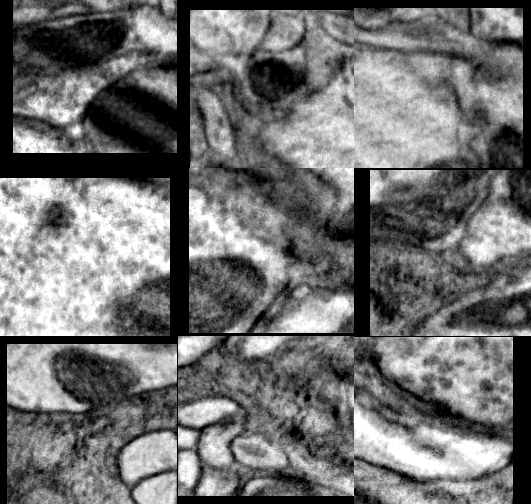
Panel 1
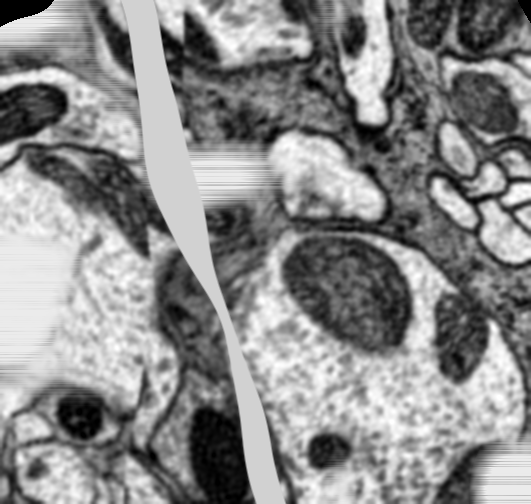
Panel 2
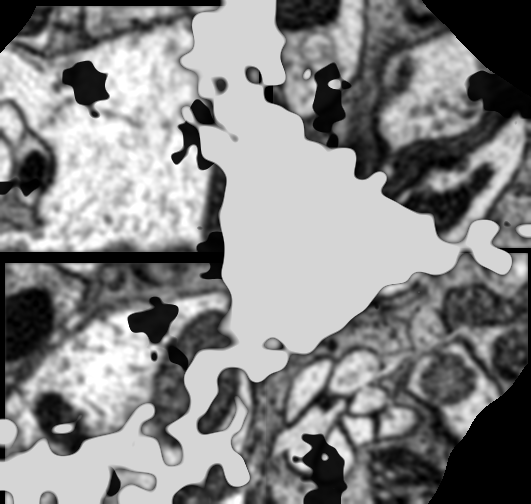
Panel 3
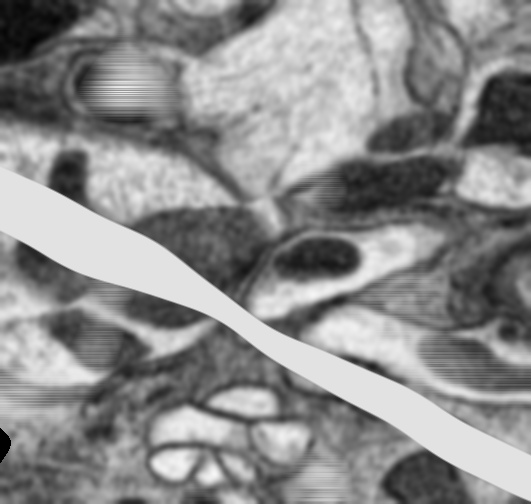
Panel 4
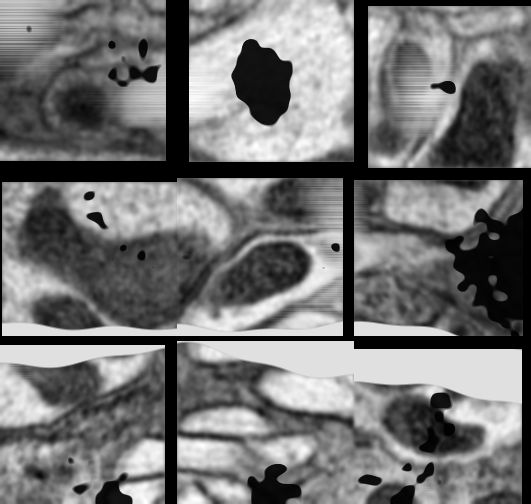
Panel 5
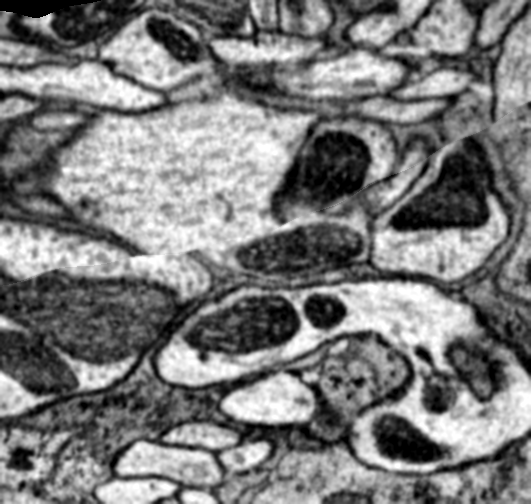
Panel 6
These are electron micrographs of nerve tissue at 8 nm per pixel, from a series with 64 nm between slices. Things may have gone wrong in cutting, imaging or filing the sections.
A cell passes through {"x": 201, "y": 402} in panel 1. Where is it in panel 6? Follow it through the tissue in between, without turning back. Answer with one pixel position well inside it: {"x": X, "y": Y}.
{"x": 209, "y": 435}

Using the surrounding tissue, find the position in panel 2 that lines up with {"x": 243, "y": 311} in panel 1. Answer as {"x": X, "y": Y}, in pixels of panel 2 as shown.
{"x": 338, "y": 237}

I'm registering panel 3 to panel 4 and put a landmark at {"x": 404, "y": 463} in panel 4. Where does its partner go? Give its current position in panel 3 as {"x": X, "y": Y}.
{"x": 446, "y": 311}

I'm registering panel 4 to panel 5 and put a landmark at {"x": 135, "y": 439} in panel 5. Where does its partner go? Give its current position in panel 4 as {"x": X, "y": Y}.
{"x": 179, "y": 406}

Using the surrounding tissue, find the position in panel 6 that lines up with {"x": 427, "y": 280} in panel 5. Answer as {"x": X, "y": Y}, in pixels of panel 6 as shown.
{"x": 409, "y": 337}

